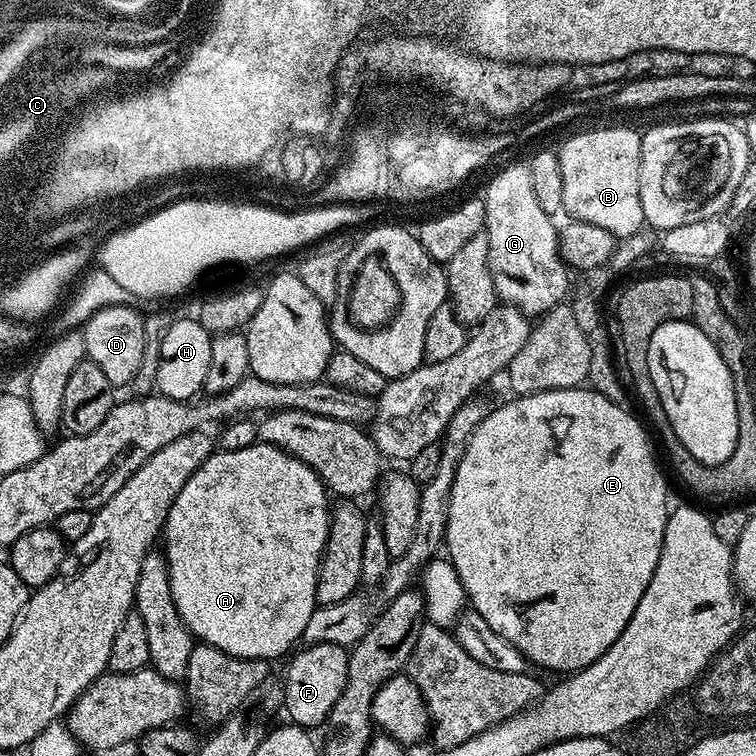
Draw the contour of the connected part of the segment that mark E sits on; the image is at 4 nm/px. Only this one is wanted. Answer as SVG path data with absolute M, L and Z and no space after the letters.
M590 386L516 396L509 404L496 409L493 407L489 411L473 432L461 462L457 465L453 488L450 490L449 514L443 540L443 547L446 550L448 548L447 559L452 561L454 570L458 570L458 578L462 578L467 603L475 612L482 614L482 618L486 618L494 634L502 634L510 646L522 650L529 665L536 667L537 664L552 672L571 674L581 672L602 658L602 654L606 654L606 650L618 642L618 634L626 630L642 594L646 594L646 586L650 586L650 578L654 578L654 566L658 566L658 554L662 550L662 538L670 511L668 484L660 473L656 452L648 441L649 429L644 429L628 410L623 404L610 402L610 398L595 392Z

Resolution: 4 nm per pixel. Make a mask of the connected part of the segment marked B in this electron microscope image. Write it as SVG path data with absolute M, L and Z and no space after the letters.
M592 128L589 132L580 132L577 136L570 137L561 148L558 148L560 165L562 166L562 198L568 215L573 221L593 223L594 226L608 230L617 238L633 235L645 227L646 221L642 214L642 198L640 197L640 138L641 133L635 132L632 128Z

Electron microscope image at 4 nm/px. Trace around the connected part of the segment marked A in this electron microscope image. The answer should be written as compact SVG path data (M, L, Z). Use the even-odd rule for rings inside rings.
M257 442L246 446L246 450L233 452L216 450L206 458L206 462L198 466L196 473L186 482L186 486L182 486L178 498L174 498L170 506L162 533L162 545L164 544L162 555L168 561L170 592L174 594L174 604L178 606L178 614L199 643L209 644L238 658L269 662L275 662L279 656L287 657L297 647L298 641L306 630L306 622L310 622L310 614L314 614L314 610L318 607L316 583L320 577L320 561L324 559L324 553L328 547L330 519L328 498L330 499L330 492L314 469L306 462L300 461L298 457L292 456L281 448L276 448L273 444Z

